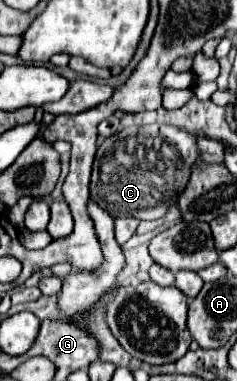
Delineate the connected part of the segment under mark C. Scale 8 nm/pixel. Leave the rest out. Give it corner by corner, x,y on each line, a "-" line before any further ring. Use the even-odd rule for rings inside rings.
170,124
134,126
134,134
124,132
124,142
118,134
112,134
98,146
92,166
90,198
112,218
164,218
168,208
186,190
198,158
200,146
196,136

